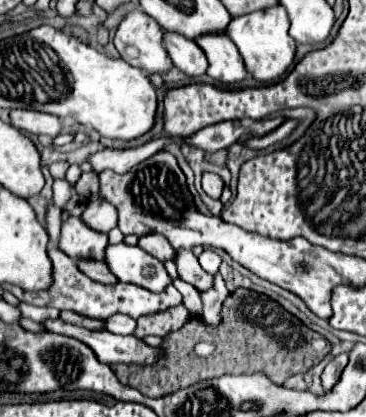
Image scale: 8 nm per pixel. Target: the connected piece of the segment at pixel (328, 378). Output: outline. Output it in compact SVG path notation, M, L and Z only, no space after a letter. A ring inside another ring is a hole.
M338 354L338 356L334 356L334 358L326 364L326 368L324 368L324 372L322 372L322 386L324 386L326 392L338 382L338 376L340 376L342 370L346 368L346 364L348 364L348 354Z

